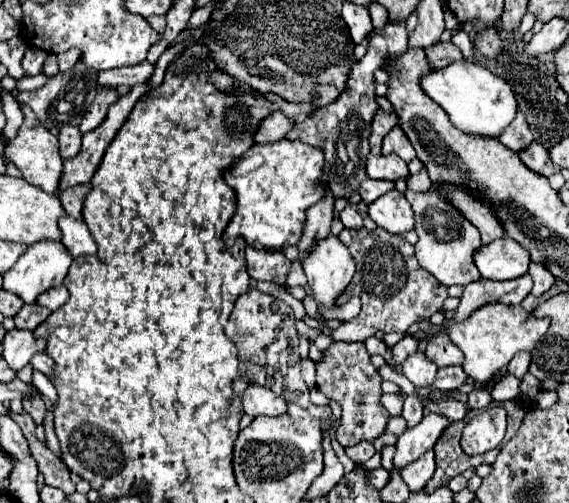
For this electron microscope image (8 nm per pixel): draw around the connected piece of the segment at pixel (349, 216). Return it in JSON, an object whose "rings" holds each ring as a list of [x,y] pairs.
{"rings":[[[349,203],[343,211],[341,211],[341,223],[347,229],[363,229],[363,219],[367,215],[367,205],[365,203]]]}

